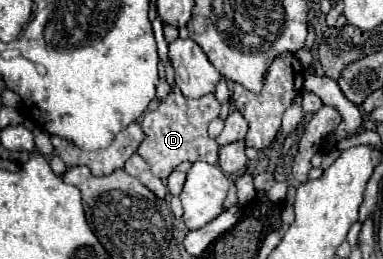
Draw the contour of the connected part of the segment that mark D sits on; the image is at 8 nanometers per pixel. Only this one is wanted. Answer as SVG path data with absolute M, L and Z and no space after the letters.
M172 90L164 102L154 112L142 116L142 130L146 134L144 142L138 146L138 154L150 164L152 174L160 180L166 180L170 172L182 162L196 162L204 160L208 164L218 162L218 142L208 136L206 128L210 120L220 114L220 102L214 94L206 94L198 100L182 96L180 90Z

